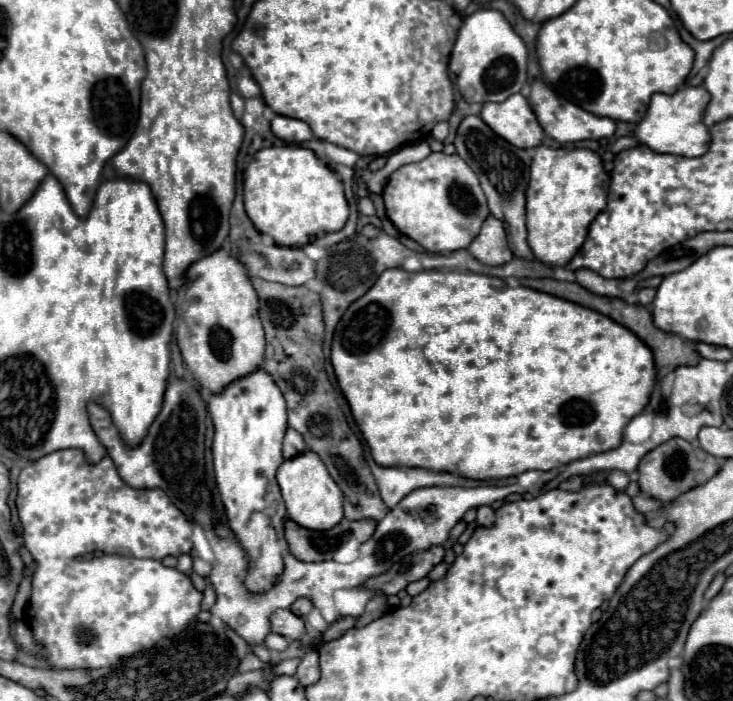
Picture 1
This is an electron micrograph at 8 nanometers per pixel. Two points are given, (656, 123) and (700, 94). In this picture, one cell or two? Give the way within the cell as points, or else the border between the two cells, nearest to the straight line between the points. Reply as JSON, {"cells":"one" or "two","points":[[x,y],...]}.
{"cells":"one","points":[[689,120]]}

